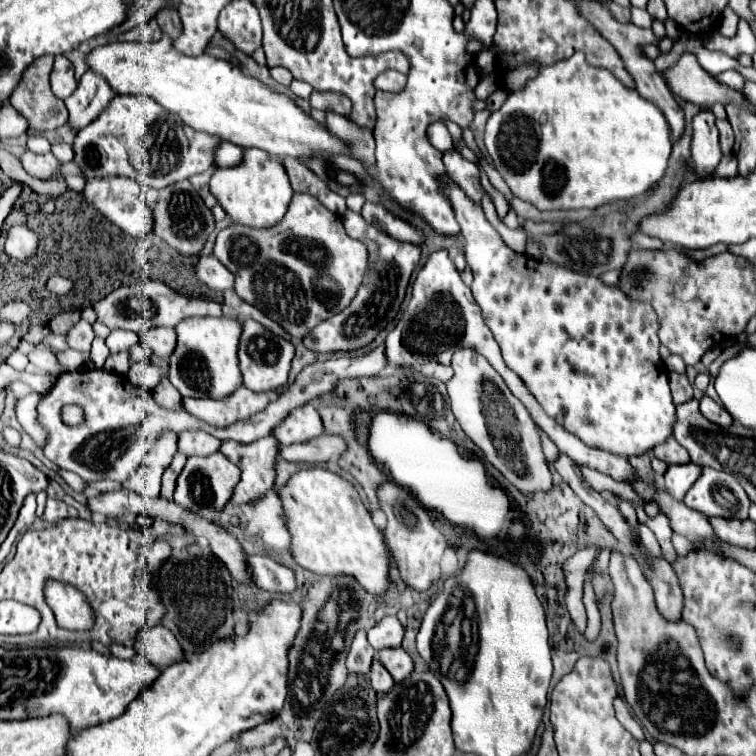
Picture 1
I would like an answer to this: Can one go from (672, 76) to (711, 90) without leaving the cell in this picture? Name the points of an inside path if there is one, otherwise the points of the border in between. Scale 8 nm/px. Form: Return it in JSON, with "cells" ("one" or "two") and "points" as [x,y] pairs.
{"cells":"one","points":[[692,85]]}

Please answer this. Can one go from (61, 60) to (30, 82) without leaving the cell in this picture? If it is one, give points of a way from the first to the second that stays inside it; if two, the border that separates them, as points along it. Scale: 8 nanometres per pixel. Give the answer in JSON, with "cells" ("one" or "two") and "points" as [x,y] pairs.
{"cells":"two","points":[[54,56],[53,68],[50,74],[50,88],[51,91],[53,91],[53,93],[59,99],[64,100]]}

